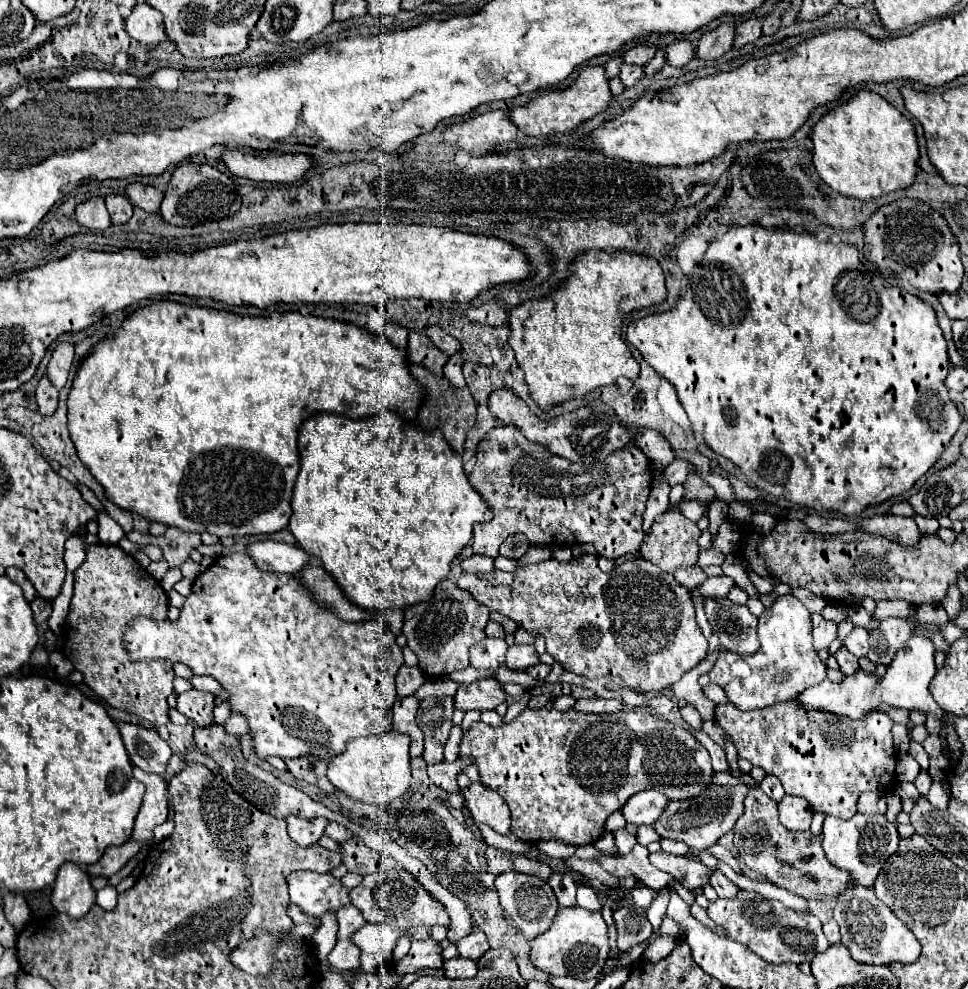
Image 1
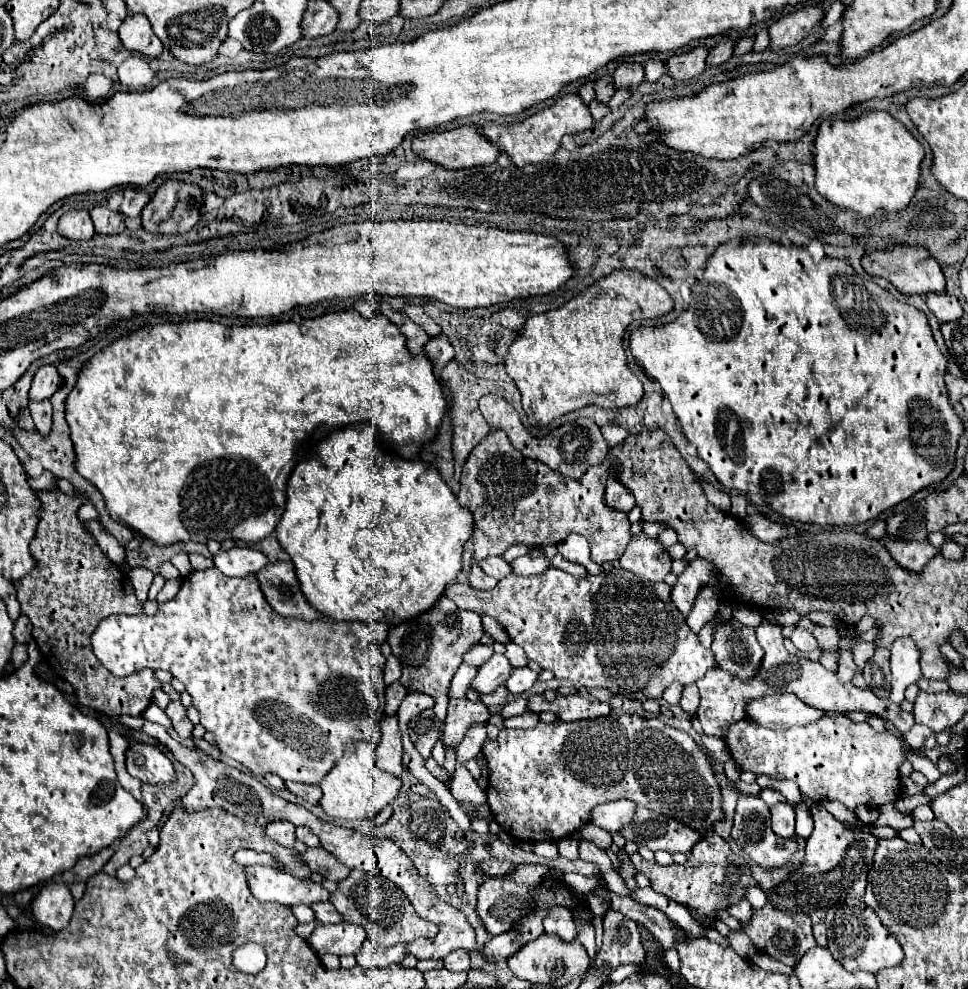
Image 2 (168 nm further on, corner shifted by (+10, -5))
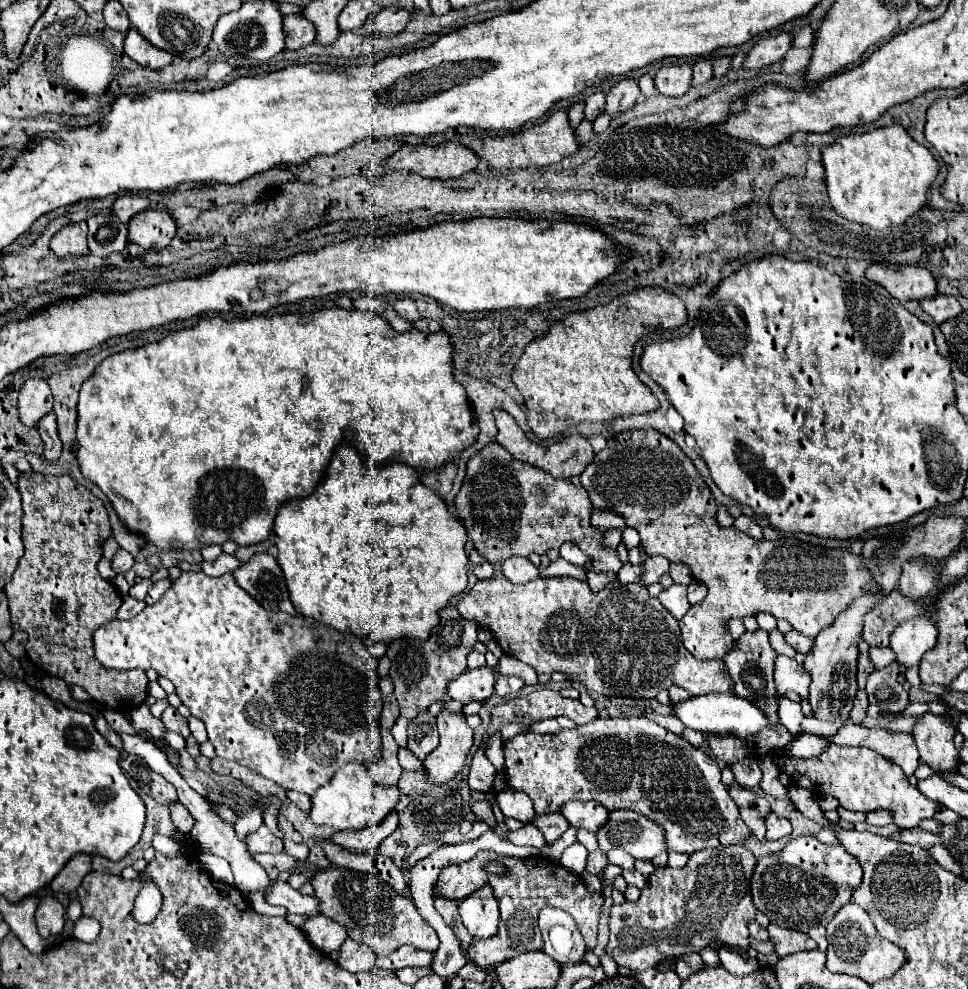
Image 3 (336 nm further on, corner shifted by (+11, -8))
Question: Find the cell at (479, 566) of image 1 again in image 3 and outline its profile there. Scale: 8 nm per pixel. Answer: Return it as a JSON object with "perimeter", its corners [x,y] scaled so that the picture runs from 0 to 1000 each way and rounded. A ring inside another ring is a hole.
{"perimeter":[[[528,562],[526,566],[520,566],[513,574],[528,590],[542,590],[546,586],[557,584],[555,572],[551,572],[544,564],[536,564],[536,562]]]}

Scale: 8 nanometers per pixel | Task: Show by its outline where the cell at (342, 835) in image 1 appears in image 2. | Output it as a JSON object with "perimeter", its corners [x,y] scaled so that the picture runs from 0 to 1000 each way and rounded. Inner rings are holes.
{"perimeter":[[[306,836],[306,840],[304,840],[304,844],[306,844],[306,848],[308,850],[312,850],[312,852],[316,852],[318,856],[331,856],[331,848],[320,840],[320,838],[314,838],[314,836]]]}

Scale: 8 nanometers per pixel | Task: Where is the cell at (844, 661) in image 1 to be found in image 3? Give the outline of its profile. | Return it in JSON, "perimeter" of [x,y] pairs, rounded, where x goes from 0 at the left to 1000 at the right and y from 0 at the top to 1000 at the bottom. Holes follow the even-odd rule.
{"perimeter":[[[887,661],[887,667],[885,669],[887,669],[885,671],[885,694],[887,696],[894,696],[894,686],[902,677],[902,671],[900,671],[900,667],[898,667],[896,661]]]}

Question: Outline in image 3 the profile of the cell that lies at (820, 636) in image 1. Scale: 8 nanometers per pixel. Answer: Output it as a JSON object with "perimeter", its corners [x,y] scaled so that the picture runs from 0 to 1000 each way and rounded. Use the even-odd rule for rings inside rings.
{"perimeter":[[[817,637],[815,641],[811,641],[811,647],[813,647],[813,651],[817,651],[823,659],[830,659],[830,661],[834,661],[836,655],[840,653],[840,645],[834,645],[834,643],[825,641],[823,637]]]}

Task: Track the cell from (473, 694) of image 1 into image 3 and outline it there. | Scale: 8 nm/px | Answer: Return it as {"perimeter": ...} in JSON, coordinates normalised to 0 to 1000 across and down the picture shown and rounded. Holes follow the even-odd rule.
{"perimeter":[[[458,718],[451,724],[454,734],[454,754],[437,768],[441,777],[441,787],[447,793],[458,793],[466,789],[480,770],[480,764],[489,752],[489,738],[482,732],[478,720]]]}

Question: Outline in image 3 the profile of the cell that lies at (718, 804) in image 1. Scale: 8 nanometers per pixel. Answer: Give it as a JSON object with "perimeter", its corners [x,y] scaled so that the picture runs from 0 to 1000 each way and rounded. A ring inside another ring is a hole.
{"perimeter":[[[633,819],[629,833],[617,841],[617,847],[621,861],[644,857],[662,870],[675,870],[689,859],[685,835],[654,819]]]}

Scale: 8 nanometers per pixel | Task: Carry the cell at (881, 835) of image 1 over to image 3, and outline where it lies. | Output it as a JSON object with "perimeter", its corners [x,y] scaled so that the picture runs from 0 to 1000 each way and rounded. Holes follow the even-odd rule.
{"perimeter":[[[827,845],[817,849],[807,861],[788,866],[778,882],[776,904],[782,920],[790,922],[799,934],[836,942],[838,936],[858,930],[869,916],[873,916],[881,898],[887,898],[892,878],[887,870],[869,853],[856,855],[842,845]]]}

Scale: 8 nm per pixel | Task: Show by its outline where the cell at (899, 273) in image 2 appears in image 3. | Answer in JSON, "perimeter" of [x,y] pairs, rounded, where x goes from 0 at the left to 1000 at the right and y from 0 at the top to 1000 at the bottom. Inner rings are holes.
{"perimeter":[[[929,271],[923,273],[923,281],[914,283],[914,293],[931,307],[939,303],[964,301],[968,297],[968,283],[958,271]]]}

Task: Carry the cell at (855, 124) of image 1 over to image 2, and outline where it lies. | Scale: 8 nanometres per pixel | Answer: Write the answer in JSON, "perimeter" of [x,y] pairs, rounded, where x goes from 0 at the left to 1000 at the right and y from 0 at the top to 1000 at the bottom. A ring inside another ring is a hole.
{"perimeter":[[[913,112],[895,114],[884,122],[851,122],[841,151],[845,195],[866,209],[880,211],[888,219],[932,213],[940,207],[948,191],[955,149],[928,120]]]}

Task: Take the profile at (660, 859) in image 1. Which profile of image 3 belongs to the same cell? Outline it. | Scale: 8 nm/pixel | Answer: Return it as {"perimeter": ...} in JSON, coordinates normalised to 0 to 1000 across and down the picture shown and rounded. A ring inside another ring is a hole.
{"perimeter":[[[753,853],[737,863],[722,859],[712,866],[708,878],[677,878],[668,888],[658,912],[631,918],[629,954],[625,963],[644,979],[654,983],[677,979],[687,969],[699,969],[708,963],[722,963],[728,957],[751,954],[772,961],[772,932],[780,928],[776,908],[776,888],[780,866],[765,853]],[[724,882],[724,892],[722,892]]]}

